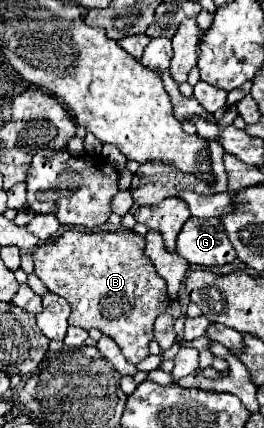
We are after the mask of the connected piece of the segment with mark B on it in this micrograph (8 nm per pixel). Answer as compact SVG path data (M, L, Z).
M67 230L53 242L37 246L33 252L35 274L43 280L49 292L69 302L69 324L85 330L101 330L117 342L123 356L133 364L139 364L149 356L155 318L169 306L167 284L143 256L143 248L145 238L131 230Z

